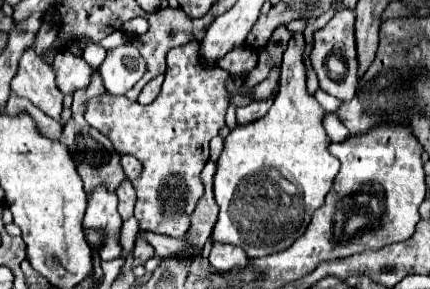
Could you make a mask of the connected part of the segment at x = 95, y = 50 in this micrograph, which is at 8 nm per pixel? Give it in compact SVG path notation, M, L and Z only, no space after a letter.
M88 45L86 49L84 49L84 61L90 65L90 67L94 67L94 69L98 69L100 67L100 63L104 61L104 57L106 57L106 49L104 47L100 47L100 45Z

